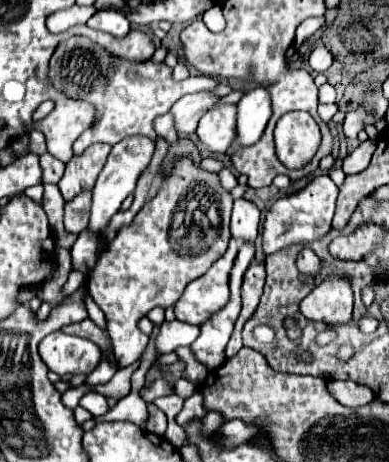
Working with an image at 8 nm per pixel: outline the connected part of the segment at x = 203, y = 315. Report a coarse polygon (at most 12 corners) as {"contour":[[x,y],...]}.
{"contour":[[239,243],[185,287],[177,320],[199,326],[229,299]]}

